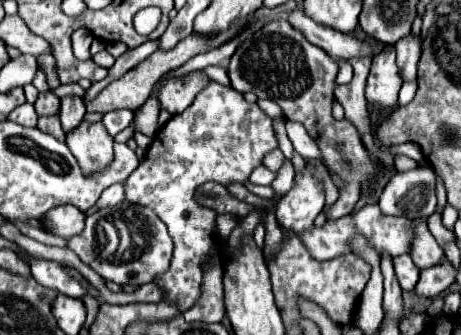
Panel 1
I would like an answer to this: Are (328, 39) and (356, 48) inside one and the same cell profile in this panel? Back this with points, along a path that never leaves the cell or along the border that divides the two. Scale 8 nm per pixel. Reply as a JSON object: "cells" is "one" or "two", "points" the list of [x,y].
{"cells":"one","points":[[342,46]]}

